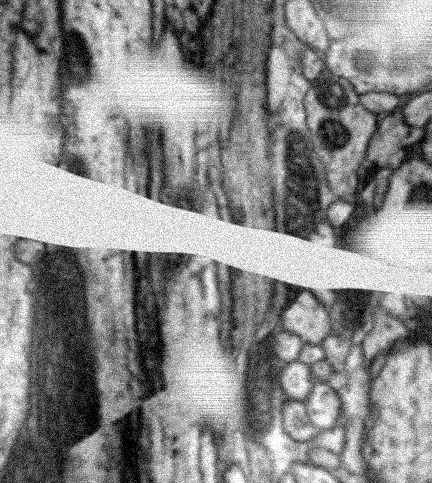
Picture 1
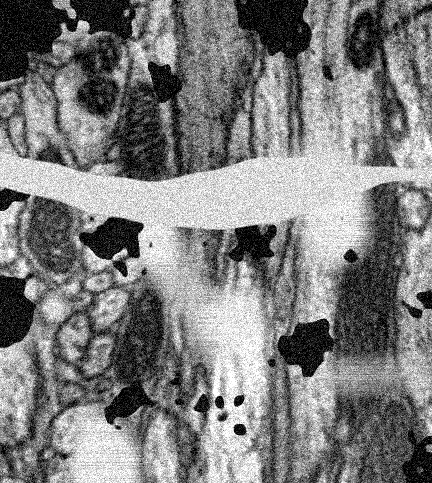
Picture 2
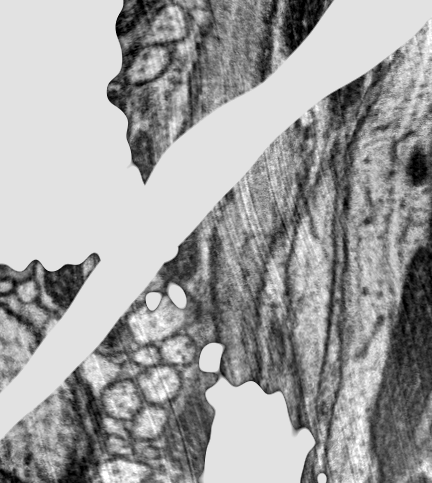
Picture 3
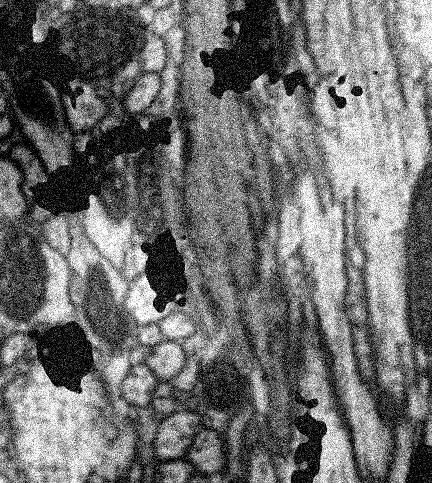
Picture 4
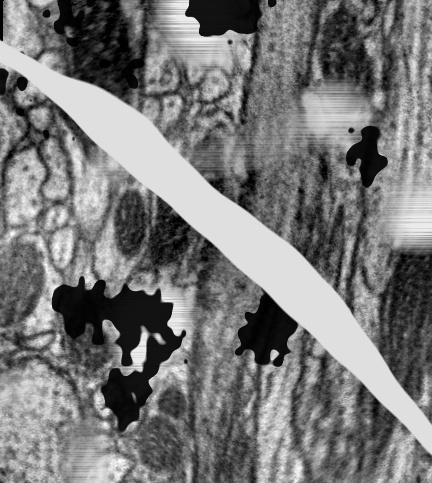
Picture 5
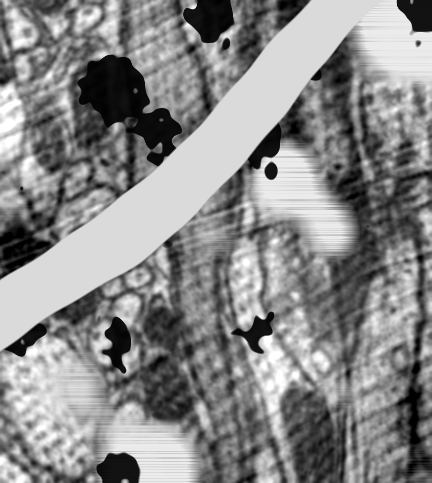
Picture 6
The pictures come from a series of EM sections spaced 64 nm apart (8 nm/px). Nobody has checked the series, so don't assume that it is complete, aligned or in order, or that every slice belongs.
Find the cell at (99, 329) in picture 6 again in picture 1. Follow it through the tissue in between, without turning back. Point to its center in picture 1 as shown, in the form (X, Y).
(323, 403)

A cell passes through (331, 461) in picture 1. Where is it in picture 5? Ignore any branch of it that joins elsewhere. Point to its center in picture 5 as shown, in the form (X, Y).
(102, 442)

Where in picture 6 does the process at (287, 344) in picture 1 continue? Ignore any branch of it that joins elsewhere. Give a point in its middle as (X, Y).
(139, 276)

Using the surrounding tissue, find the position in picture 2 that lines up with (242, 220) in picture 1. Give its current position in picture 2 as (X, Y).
(211, 163)

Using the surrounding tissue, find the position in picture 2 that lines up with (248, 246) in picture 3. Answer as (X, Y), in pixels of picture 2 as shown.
(211, 128)

